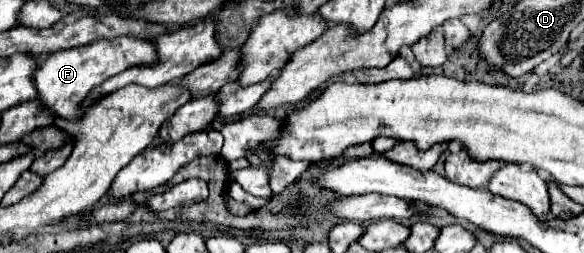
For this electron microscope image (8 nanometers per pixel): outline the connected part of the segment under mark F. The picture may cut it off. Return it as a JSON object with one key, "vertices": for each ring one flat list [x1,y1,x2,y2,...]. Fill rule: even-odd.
{"vertices":[[120,36,114,40,98,40,88,46,54,52,44,62,38,64,32,80,34,80,38,102,42,108,50,110,52,114,60,118,76,122,82,116,78,108,92,88,106,82,110,76,116,76,124,68,152,64,152,62,154,62,154,44,150,40,136,40,134,36]]}

